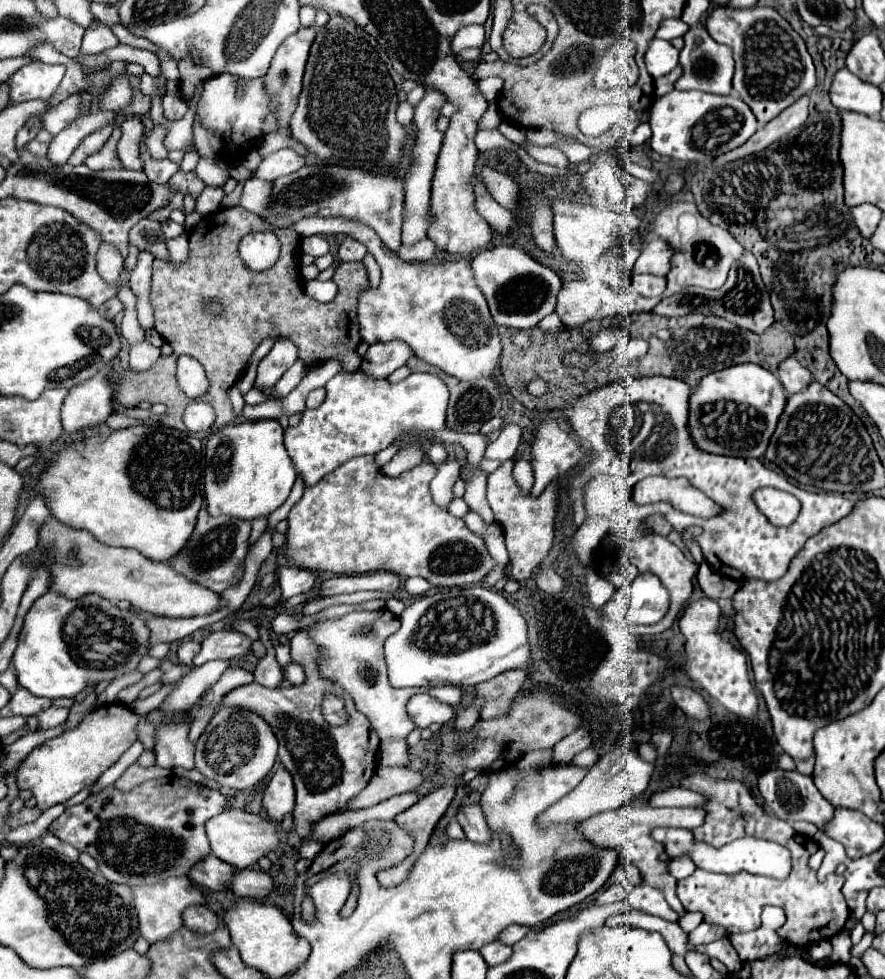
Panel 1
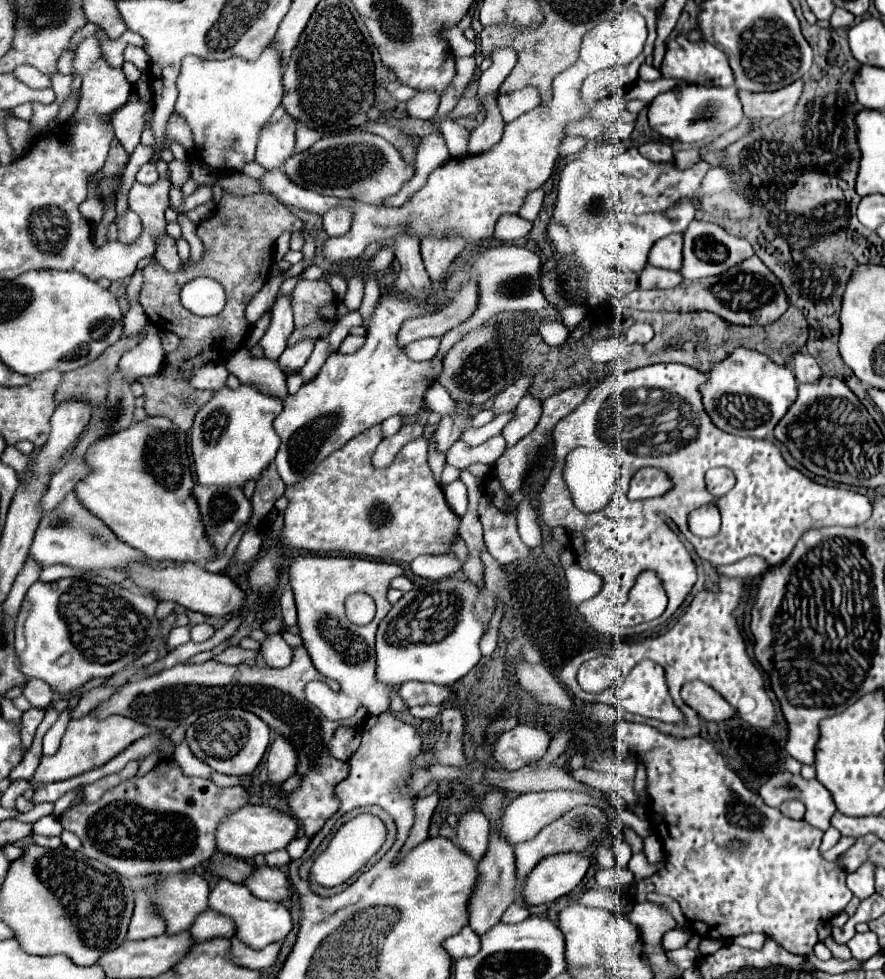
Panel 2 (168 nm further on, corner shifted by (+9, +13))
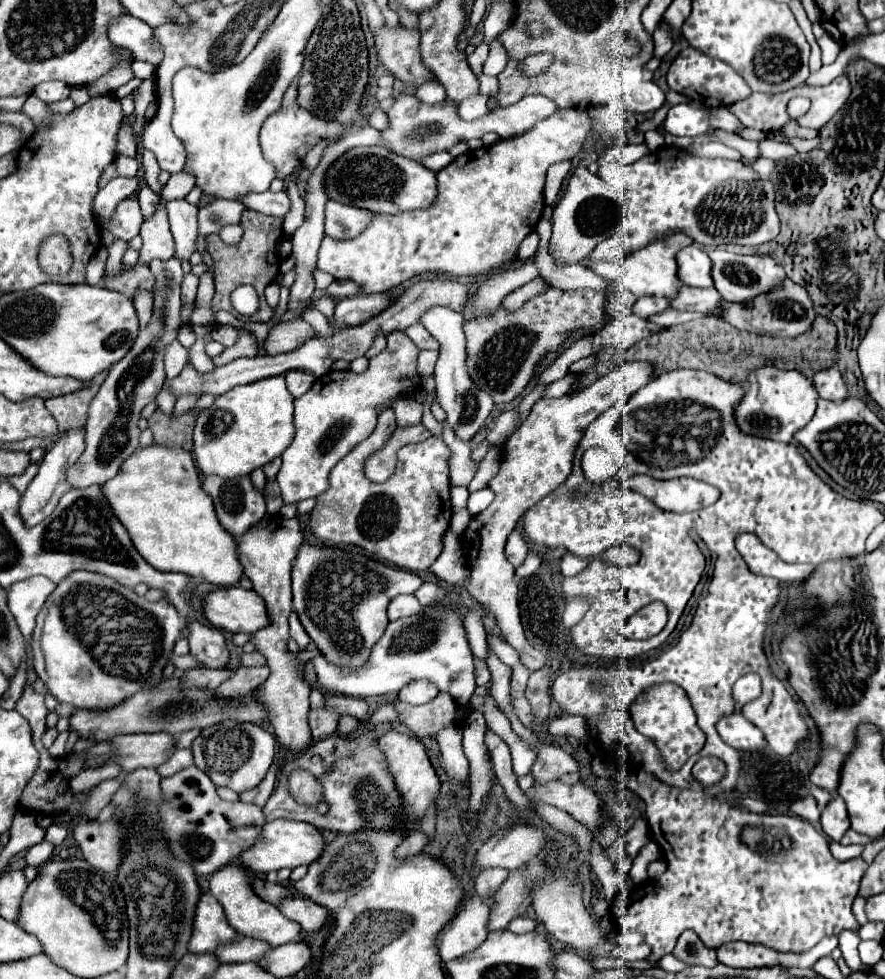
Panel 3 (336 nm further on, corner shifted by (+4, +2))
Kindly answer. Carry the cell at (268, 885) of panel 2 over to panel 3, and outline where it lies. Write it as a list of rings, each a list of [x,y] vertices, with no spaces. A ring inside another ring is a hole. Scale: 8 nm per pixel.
[[[303,897],[283,899],[277,907],[283,915],[297,921],[305,933],[317,933],[329,921],[329,911],[325,907],[321,907],[309,899],[303,899]]]

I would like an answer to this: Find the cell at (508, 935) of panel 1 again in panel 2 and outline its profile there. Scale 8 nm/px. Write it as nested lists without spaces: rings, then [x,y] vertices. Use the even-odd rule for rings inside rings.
[[[510,904],[502,916],[502,922],[508,922],[508,924],[516,924],[516,922],[522,922],[530,916],[528,908],[524,904]]]

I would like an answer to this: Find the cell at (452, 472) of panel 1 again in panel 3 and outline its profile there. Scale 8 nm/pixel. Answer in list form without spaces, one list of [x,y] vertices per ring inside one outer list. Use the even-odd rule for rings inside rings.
[[[431,307],[423,317],[421,323],[425,325],[425,329],[441,343],[441,351],[439,351],[439,359],[435,365],[435,381],[437,381],[437,403],[441,405],[441,409],[447,413],[447,423],[453,427],[453,431],[457,431],[457,435],[465,441],[471,441],[473,435],[485,427],[487,417],[493,411],[493,399],[489,393],[485,393],[483,389],[479,389],[467,367],[465,367],[465,335],[463,335],[463,323],[465,317],[463,313],[451,311],[447,307]]]

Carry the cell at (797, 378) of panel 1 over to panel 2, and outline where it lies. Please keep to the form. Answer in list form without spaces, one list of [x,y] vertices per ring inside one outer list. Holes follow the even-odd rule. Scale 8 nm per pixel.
[[[804,350],[794,352],[786,360],[786,366],[792,368],[792,372],[794,372],[798,382],[812,382],[812,380],[818,380],[822,376],[822,370],[816,364],[816,360],[808,352],[804,352]]]

